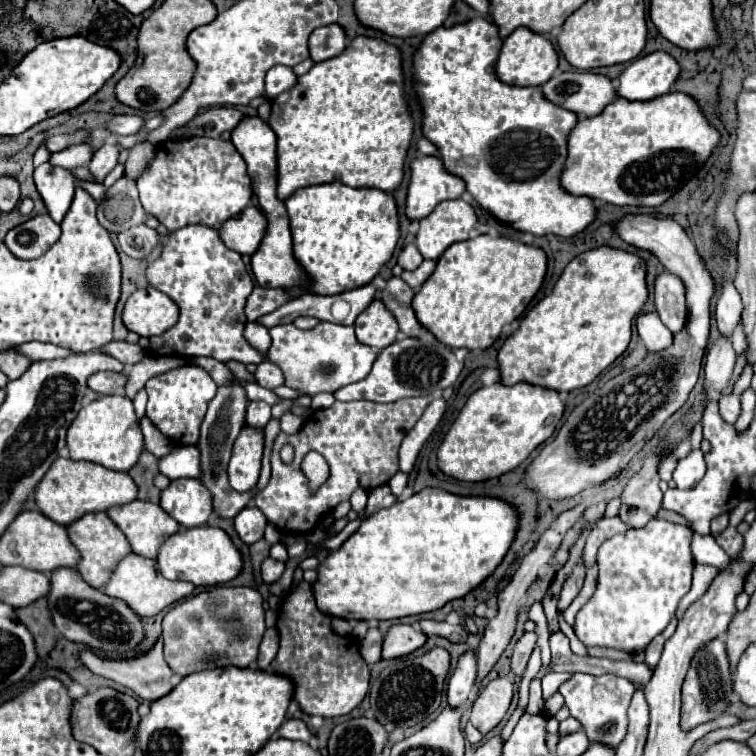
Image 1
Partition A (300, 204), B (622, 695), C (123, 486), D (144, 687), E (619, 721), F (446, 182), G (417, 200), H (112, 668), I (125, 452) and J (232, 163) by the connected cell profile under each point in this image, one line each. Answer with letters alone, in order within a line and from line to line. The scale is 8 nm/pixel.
A
B E
C
D H
F G
I
J

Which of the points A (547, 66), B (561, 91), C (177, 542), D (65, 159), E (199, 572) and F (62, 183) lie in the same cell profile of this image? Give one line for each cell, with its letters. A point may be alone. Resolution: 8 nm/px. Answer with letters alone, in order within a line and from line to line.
A
B
C E
D
F

